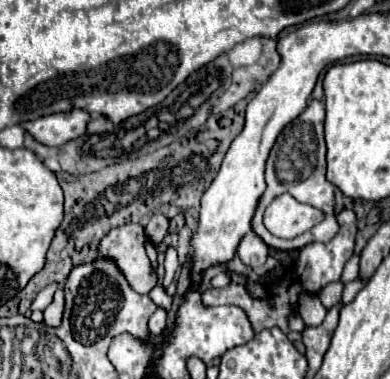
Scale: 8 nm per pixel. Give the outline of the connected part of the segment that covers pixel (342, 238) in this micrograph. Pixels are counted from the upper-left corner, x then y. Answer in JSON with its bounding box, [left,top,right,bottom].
[201,208,357,334]

